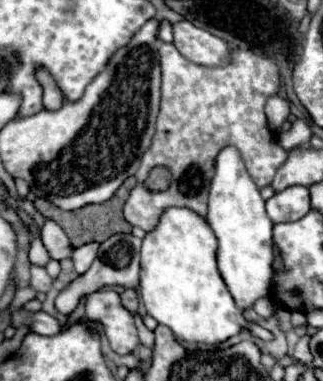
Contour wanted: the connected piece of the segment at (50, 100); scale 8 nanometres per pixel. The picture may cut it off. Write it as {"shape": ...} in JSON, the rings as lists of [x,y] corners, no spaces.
{"shape":[[[37,68],[35,78],[37,78],[37,82],[39,82],[41,88],[43,88],[43,106],[45,106],[47,110],[59,108],[59,106],[63,104],[63,94],[61,94],[61,90],[57,88],[53,76],[51,76],[45,68]]]}

